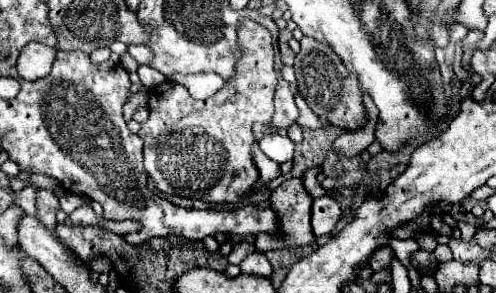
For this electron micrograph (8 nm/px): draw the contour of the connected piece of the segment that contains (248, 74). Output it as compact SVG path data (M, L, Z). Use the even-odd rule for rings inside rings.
M245 20L239 30L243 58L231 82L207 100L195 100L187 88L163 82L149 90L149 120L141 124L139 136L145 140L145 172L165 194L205 200L211 204L239 202L257 182L259 172L251 160L253 122L269 126L273 116L273 94L277 74L273 68L271 34L257 22Z

